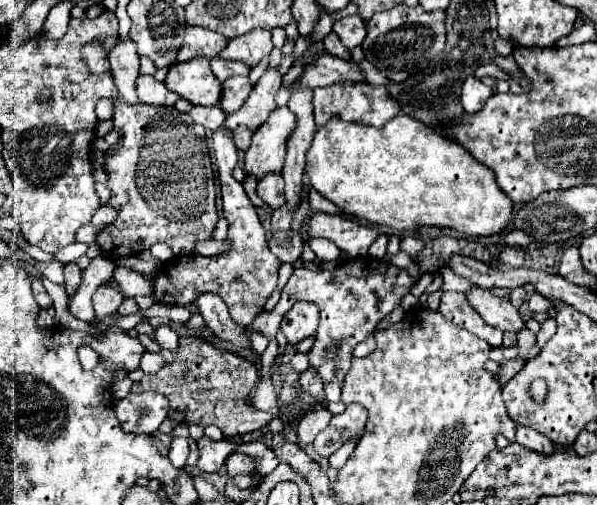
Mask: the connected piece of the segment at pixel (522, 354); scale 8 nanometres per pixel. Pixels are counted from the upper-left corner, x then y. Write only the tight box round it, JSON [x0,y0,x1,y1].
[518,328,534,360]

